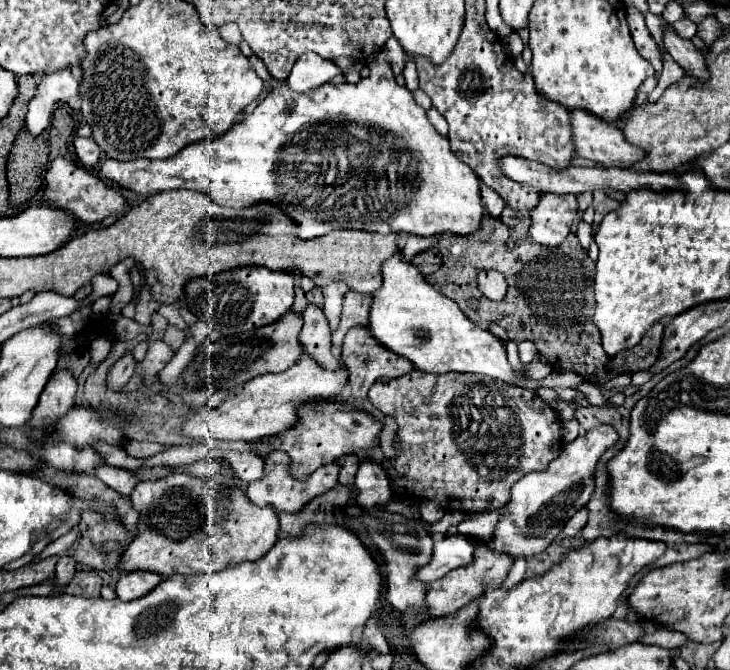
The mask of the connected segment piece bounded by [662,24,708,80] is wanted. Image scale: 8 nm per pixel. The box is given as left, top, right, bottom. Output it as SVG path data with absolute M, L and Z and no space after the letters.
M664 24L662 30L664 30L662 42L664 42L666 52L668 52L686 72L692 72L692 76L696 76L696 78L700 78L700 80L706 80L706 78L708 78L708 72L706 72L704 56L702 56L702 52L692 44L692 40L680 38L670 24Z

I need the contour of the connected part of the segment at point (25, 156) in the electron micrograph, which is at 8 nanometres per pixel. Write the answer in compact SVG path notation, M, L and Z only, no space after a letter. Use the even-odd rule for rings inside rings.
M22 128L8 154L6 174L10 184L10 204L20 206L42 186L42 174L48 164L48 142L44 134L32 136Z

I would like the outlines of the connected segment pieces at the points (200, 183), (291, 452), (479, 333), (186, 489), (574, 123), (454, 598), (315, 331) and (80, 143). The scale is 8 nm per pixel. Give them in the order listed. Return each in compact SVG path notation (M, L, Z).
M378 52L376 56L372 56L372 70L370 76L364 80L360 80L358 84L326 84L326 88L316 88L314 92L306 92L306 94L296 94L290 92L288 86L284 88L276 88L270 92L270 96L260 102L256 106L256 110L244 118L242 122L234 124L226 134L214 138L214 140L202 140L194 142L186 148L182 148L176 156L166 158L166 160L146 160L146 158L138 158L138 160L130 160L130 162L118 162L118 160L106 160L100 166L100 176L104 176L106 180L112 180L124 188L130 188L138 194L156 194L162 190L172 190L172 188L188 188L188 190L196 190L196 192L204 192L208 198L212 198L216 204L220 206L230 206L230 208L242 208L242 206L250 206L256 202L274 202L280 208L286 210L286 214L290 218L294 218L296 224L300 224L298 236L300 238L314 238L314 236L322 236L330 230L338 230L338 228L368 228L372 232L382 232L382 234L390 234L390 232L412 232L418 236L432 236L432 234L442 234L442 232L452 232L452 234L472 234L478 224L480 218L484 216L484 206L480 202L480 184L478 184L478 176L474 174L474 170L466 164L462 164L450 150L448 138L438 134L436 128L428 122L424 108L420 108L414 98L412 92L408 88L400 88L394 80L394 72L392 72L392 64L388 62L384 52Z
M328 400L326 404L310 404L310 408L302 408L298 424L278 436L264 438L262 444L258 446L256 454L266 456L270 450L288 452L290 468L292 468L294 476L298 476L302 480L316 468L336 462L344 454L356 454L360 448L374 446L374 442L378 440L378 434L382 430L382 424L368 414L332 414L338 408L344 408L344 406L336 400Z
M394 256L382 264L382 278L382 288L372 294L374 302L368 324L370 334L392 352L408 358L416 368L432 374L486 374L496 380L506 380L506 384L512 386L524 380L536 382L538 376L552 372L552 366L546 364L548 360L544 356L536 356L530 364L524 364L522 370L514 370L508 362L504 342L490 330L484 330L466 318L454 300L434 290L418 268L414 268L410 262L402 262L400 256Z
M218 460L226 472L214 478L172 472L160 480L142 480L130 494L140 512L132 544L120 560L122 570L148 570L162 576L216 572L228 562L256 560L278 540L280 520L272 506L256 506L248 500L226 460Z
M570 110L570 128L572 128L572 136L574 136L574 146L576 146L576 152L578 156L582 158L588 158L596 164L602 164L606 168L612 168L612 166L618 166L618 168L628 168L632 166L634 162L642 160L644 158L644 150L642 148L636 148L636 146L630 146L618 124L612 124L612 122L606 122L606 120L600 120L598 116L590 114L588 110Z
M482 544L476 546L474 552L474 562L470 562L468 566L460 566L450 570L446 576L442 576L436 582L428 584L428 592L426 592L426 602L430 606L430 616L446 616L446 614L454 614L456 610L460 610L462 606L466 606L470 600L476 600L484 594L484 586L492 586L498 588L502 586L502 582L506 580L510 568L514 564L514 558L506 552L496 552L490 548L490 544Z
M310 302L302 316L304 316L304 328L300 332L300 338L302 338L304 350L312 352L312 356L318 356L322 364L334 364L336 356L332 354L330 326L322 308Z
M78 136L74 138L74 150L76 150L78 160L86 168L92 168L98 162L100 154L102 154L100 148L98 148L98 144L92 138L78 138Z

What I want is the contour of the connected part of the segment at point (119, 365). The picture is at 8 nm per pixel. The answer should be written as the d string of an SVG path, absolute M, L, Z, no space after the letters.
M126 352L114 366L112 370L108 372L108 384L110 388L122 388L134 374L134 366L136 366L136 360L132 356L132 352Z

